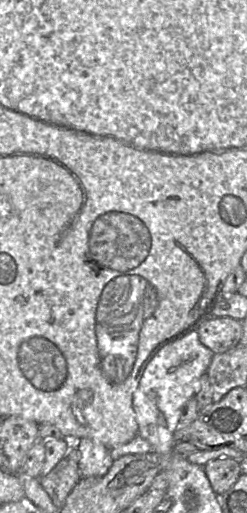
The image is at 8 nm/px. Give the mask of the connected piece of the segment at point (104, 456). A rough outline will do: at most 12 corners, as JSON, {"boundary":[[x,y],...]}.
{"boundary":[[89,438],[72,441],[80,452],[81,477],[101,477],[114,459]]}

